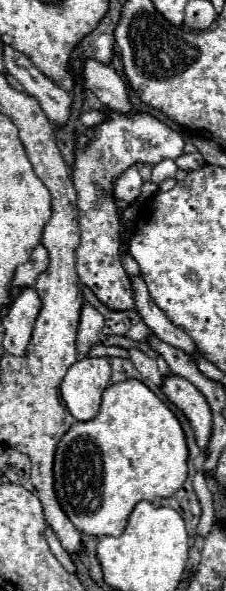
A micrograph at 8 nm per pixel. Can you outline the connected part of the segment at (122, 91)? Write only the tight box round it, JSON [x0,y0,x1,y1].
[83,59,133,115]

